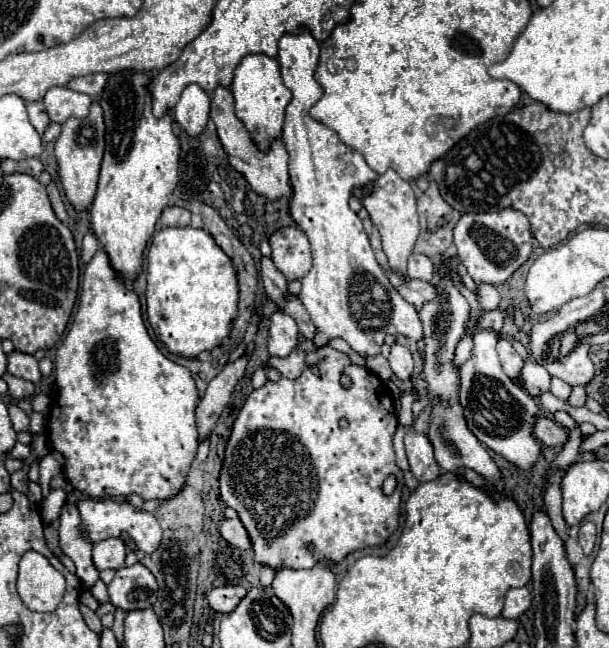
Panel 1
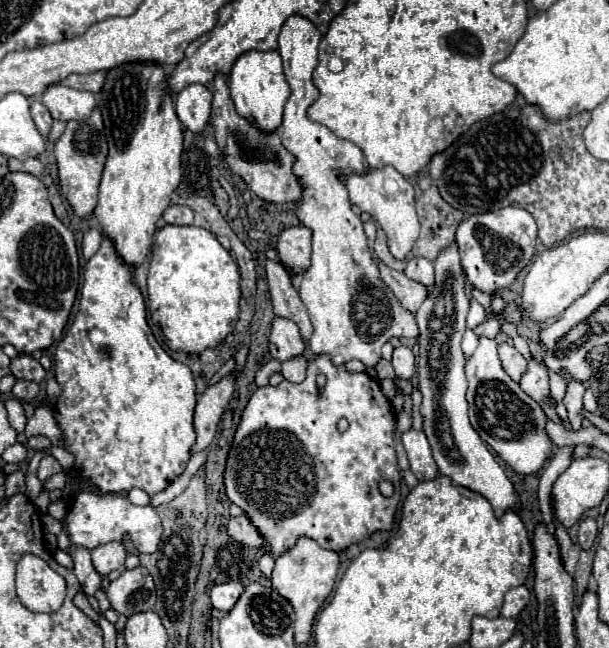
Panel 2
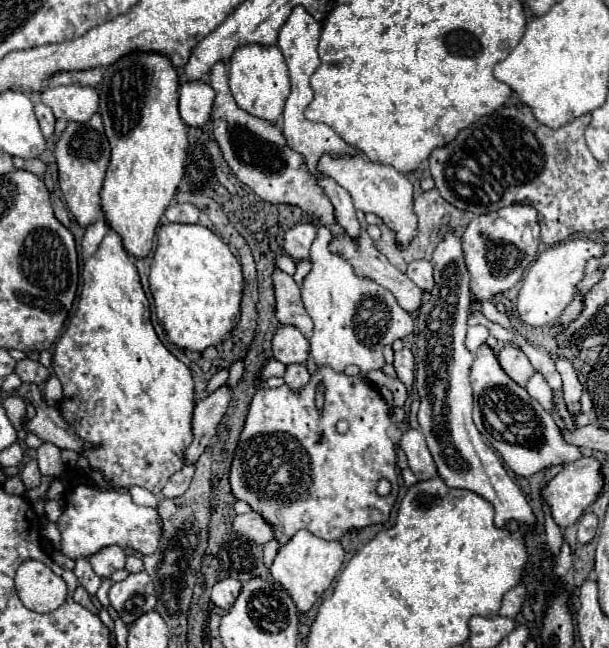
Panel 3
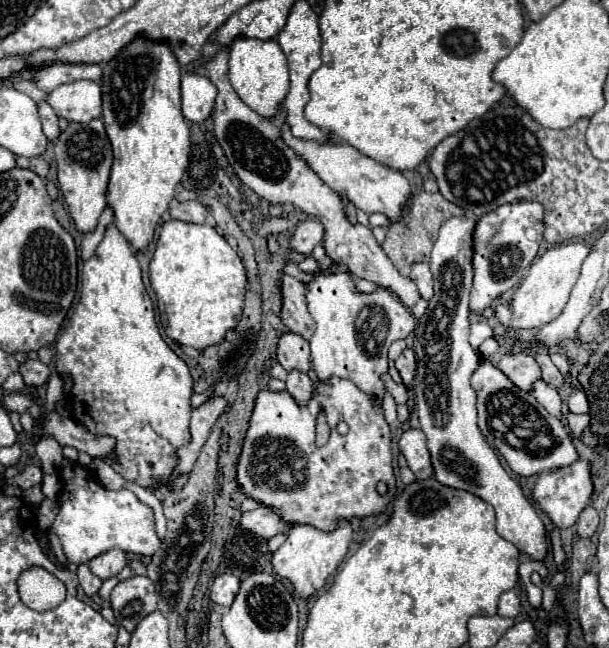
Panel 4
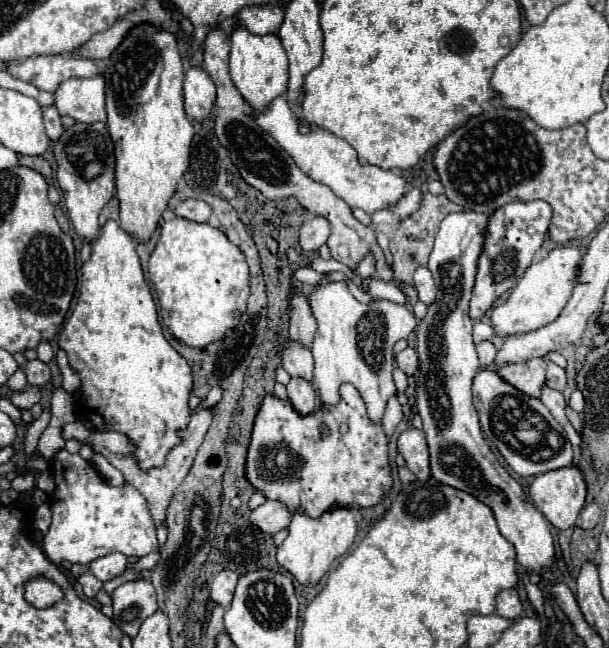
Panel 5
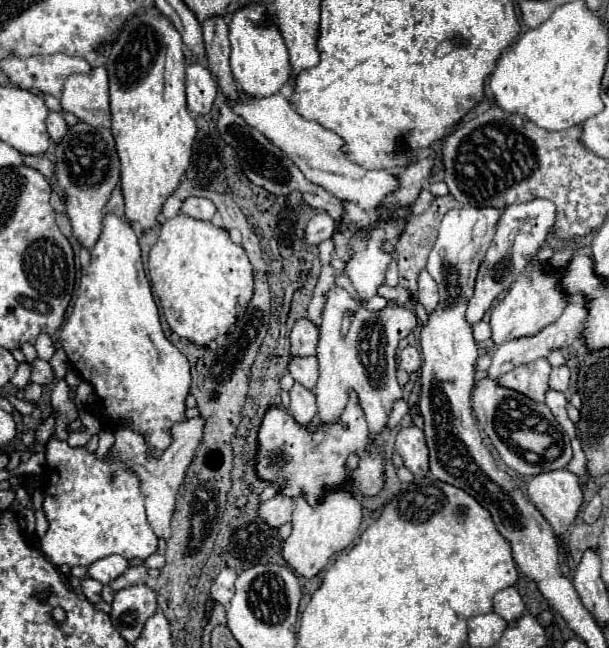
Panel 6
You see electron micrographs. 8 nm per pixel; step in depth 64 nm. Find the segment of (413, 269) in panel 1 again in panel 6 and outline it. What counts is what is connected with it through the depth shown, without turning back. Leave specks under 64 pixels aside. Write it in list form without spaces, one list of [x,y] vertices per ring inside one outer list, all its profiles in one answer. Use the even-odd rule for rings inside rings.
[[[422,270],[418,276],[418,302],[428,314],[434,312],[434,308],[438,306],[438,286],[426,270]]]

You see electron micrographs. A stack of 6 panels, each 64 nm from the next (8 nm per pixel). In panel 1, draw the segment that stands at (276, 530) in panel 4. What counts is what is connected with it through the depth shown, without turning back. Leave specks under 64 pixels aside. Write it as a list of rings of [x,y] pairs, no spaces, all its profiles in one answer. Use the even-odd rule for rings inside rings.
[[[232,518],[232,520],[224,520],[222,528],[220,528],[220,534],[224,536],[224,540],[230,540],[230,544],[238,546],[238,548],[252,548],[252,540],[248,536],[248,530],[244,528],[242,520],[240,518]]]

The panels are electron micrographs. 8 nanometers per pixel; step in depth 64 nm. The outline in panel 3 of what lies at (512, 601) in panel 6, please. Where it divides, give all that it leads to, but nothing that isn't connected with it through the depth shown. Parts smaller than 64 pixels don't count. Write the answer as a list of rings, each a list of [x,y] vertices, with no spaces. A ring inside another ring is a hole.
[[[518,584],[516,588],[508,590],[502,598],[502,606],[500,606],[500,616],[508,616],[508,618],[514,618],[518,612],[520,612],[520,606],[522,606],[522,600],[526,596],[526,588],[522,584]]]

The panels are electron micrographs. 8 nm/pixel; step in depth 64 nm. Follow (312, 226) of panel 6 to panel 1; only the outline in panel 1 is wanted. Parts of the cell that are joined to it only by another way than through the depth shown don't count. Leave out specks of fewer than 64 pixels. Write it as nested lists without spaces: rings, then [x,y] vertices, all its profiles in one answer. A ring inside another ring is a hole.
[[[300,228],[276,230],[270,238],[272,260],[288,280],[300,280],[312,268],[310,242]]]

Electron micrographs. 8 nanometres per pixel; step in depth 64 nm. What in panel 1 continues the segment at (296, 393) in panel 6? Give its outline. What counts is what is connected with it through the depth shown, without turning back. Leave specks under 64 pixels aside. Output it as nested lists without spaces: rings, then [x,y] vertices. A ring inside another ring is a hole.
[[[296,348],[296,350],[294,350],[290,356],[286,356],[286,358],[270,358],[268,364],[270,364],[272,368],[280,370],[282,376],[294,380],[294,378],[298,378],[298,376],[302,374],[302,370],[306,368],[304,356],[306,356],[306,354],[302,352],[302,348]]]

